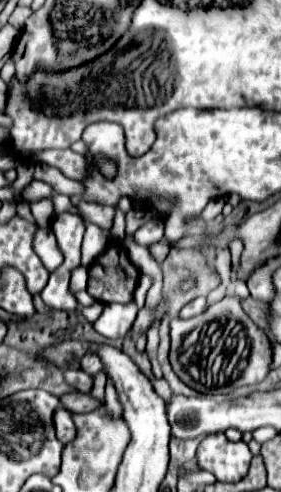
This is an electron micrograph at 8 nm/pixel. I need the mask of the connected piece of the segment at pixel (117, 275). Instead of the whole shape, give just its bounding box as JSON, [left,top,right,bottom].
[87,242,139,304]

